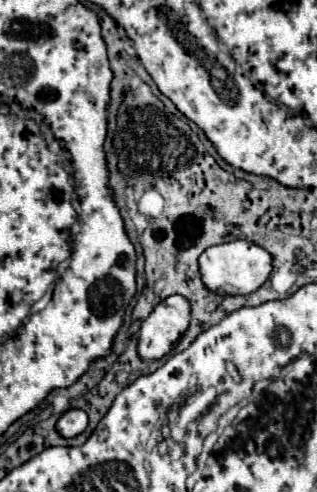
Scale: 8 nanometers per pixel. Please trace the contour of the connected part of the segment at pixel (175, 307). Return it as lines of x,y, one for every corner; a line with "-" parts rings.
180,294
162,300
142,322
138,354
144,360
160,360
184,336
190,326
190,302

